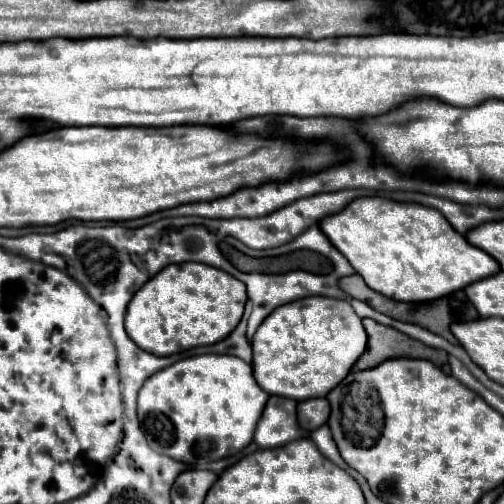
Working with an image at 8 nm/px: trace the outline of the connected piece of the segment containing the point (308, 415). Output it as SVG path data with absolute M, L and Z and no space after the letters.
M312 398L298 404L298 422L308 432L326 424L328 416L330 416L330 404L326 398Z

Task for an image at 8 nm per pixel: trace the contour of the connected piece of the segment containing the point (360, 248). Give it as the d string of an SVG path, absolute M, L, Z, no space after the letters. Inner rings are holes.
M380 196L356 198L342 212L320 220L318 226L328 236L328 240L348 258L348 262L372 290L398 302L438 300L442 296L466 288L468 284L474 284L500 272L500 266L496 260L492 260L492 256L468 244L468 240L460 232L456 232L438 210L432 210L428 206L394 202Z

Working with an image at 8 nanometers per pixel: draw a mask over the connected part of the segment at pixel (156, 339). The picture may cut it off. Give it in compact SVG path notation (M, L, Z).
M200 262L172 264L150 278L130 300L126 332L146 352L170 356L224 340L240 322L246 304L246 286L234 276Z

